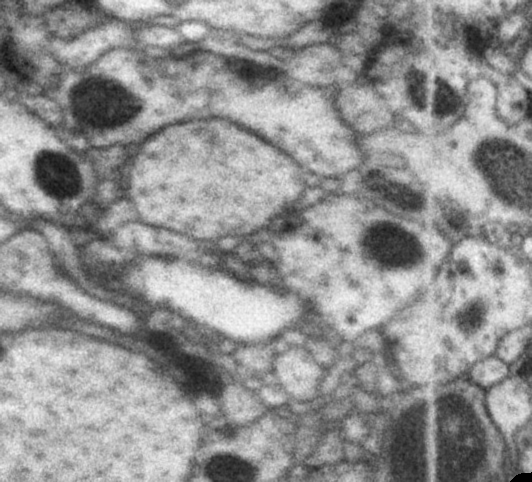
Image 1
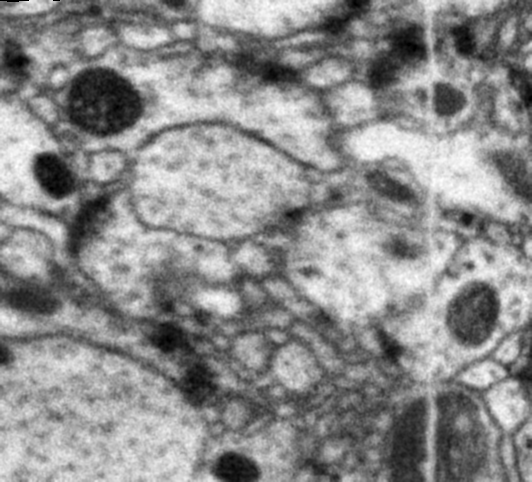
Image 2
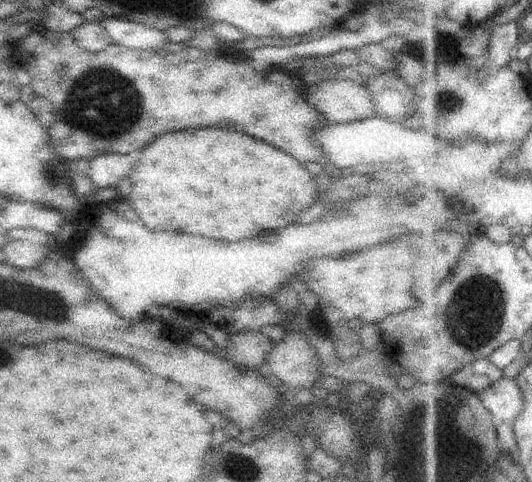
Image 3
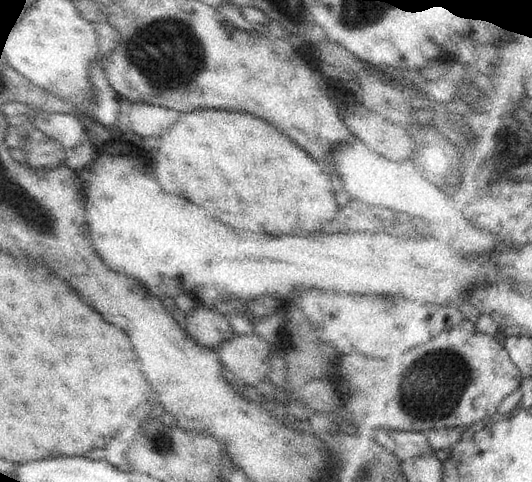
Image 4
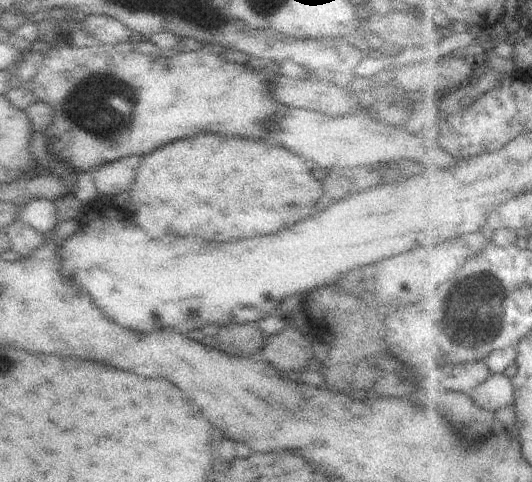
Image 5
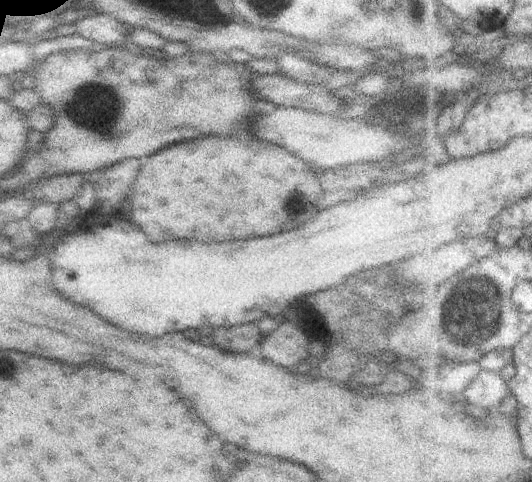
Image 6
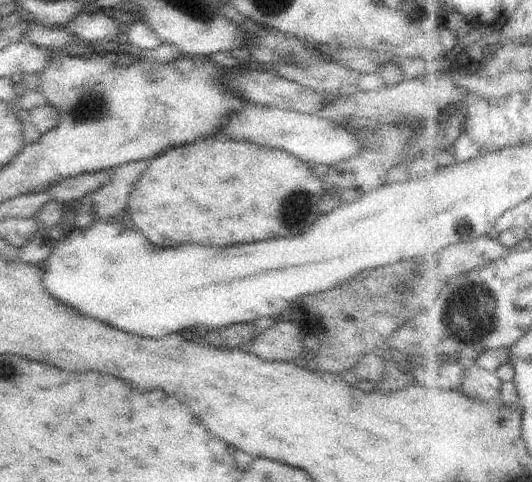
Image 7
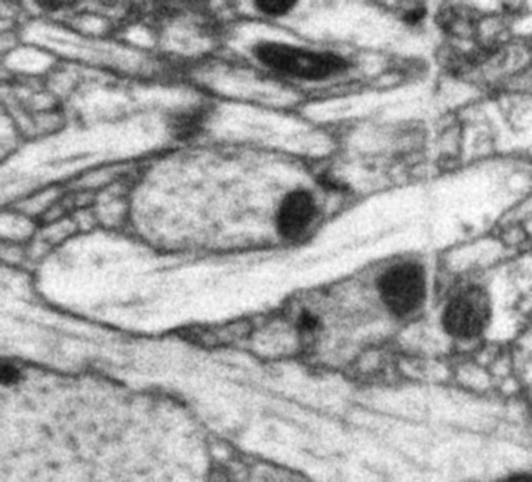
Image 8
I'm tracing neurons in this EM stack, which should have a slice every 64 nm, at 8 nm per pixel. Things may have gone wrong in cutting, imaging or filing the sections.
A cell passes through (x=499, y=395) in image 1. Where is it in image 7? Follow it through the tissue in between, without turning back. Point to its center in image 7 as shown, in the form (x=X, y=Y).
(x=482, y=385)

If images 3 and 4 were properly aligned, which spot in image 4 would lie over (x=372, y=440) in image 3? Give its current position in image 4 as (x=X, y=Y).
(x=289, y=465)

